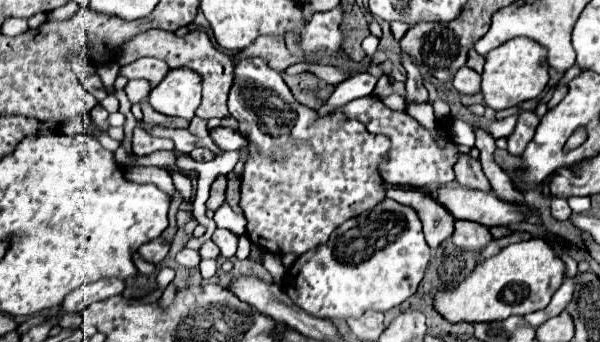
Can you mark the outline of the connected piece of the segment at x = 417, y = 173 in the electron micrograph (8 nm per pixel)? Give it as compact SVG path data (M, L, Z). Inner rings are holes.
M364 96L364 98L358 98L358 100L352 100L348 102L346 106L340 108L348 118L356 118L360 120L362 124L366 124L368 132L372 134L384 134L390 138L392 142L392 148L388 152L388 162L382 164L382 178L388 182L388 184L394 184L394 186L444 186L448 182L454 180L454 162L456 162L456 156L458 156L458 148L454 146L446 146L446 148L438 148L432 134L422 126L418 124L410 114L406 112L392 112L388 110L380 98L376 96Z

